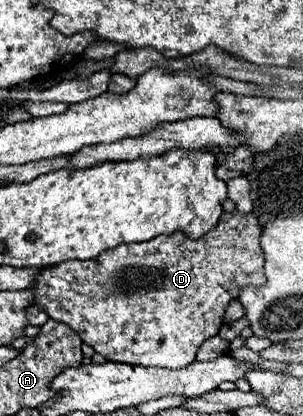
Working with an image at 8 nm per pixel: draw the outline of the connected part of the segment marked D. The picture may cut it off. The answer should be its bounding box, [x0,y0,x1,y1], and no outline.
[31,209,265,369]

